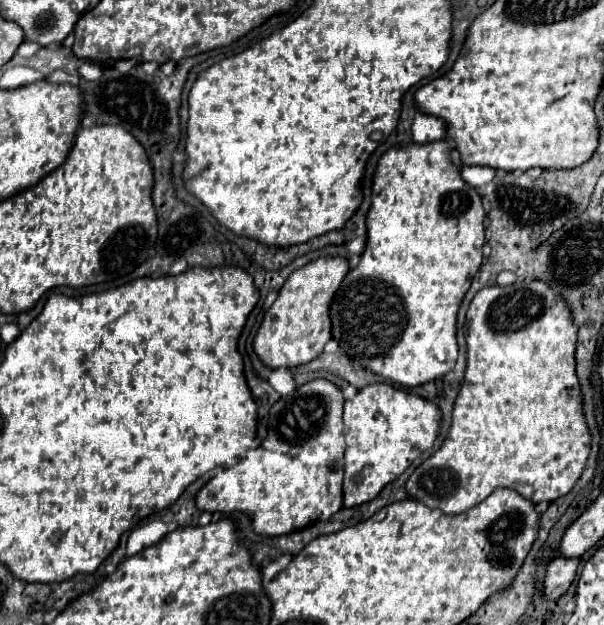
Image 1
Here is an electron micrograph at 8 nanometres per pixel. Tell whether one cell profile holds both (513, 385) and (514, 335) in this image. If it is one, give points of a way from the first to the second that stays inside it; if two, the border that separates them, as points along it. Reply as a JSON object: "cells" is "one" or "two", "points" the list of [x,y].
{"cells":"one","points":[[515,361]]}

